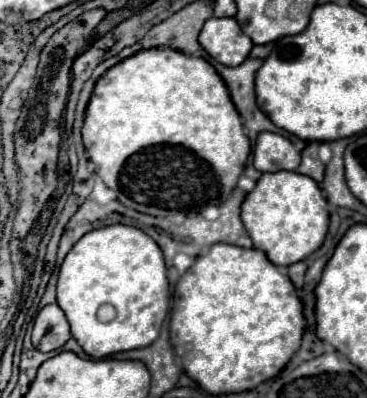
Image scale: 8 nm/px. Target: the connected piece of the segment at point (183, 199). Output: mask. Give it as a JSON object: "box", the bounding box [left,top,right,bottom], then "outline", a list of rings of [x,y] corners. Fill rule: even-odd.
{"box":[83,48,251,216],"outline":[[[167,48],[141,50],[139,54],[109,68],[97,80],[91,100],[87,104],[87,112],[85,112],[83,144],[89,154],[89,160],[95,164],[95,174],[105,182],[107,188],[111,188],[117,194],[117,200],[121,204],[125,204],[127,208],[133,208],[137,212],[151,214],[151,216],[169,216],[171,212],[189,214],[189,212],[197,212],[199,210],[197,206],[203,206],[203,204],[223,204],[229,198],[229,194],[233,192],[233,188],[237,186],[237,180],[243,174],[247,156],[251,152],[249,138],[243,134],[243,124],[241,124],[239,112],[235,110],[235,106],[227,94],[227,88],[223,86],[223,80],[219,78],[219,74],[215,74],[215,68],[203,58],[191,58],[179,50],[167,50]]]}

